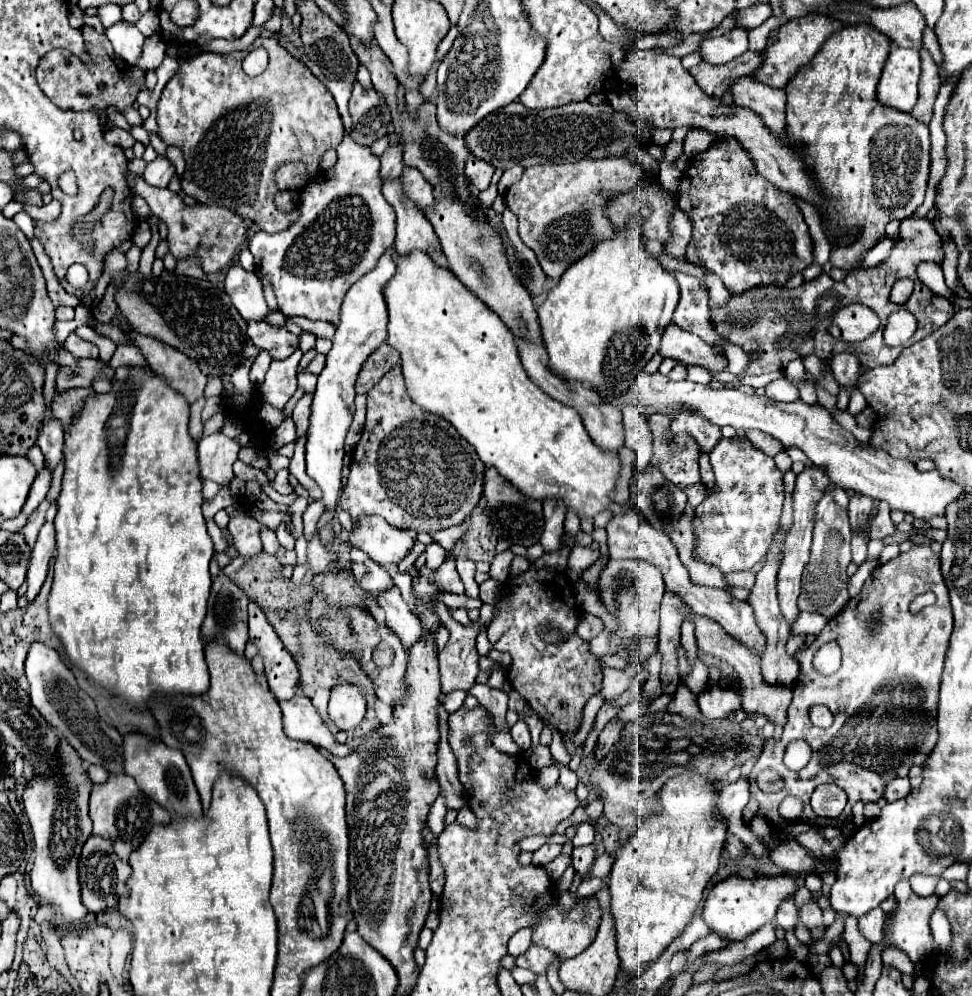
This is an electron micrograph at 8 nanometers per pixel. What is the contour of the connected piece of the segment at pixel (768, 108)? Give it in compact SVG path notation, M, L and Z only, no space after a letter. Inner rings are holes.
M741 76L729 86L733 102L757 112L769 132L793 154L803 156L805 144L787 136L785 124L785 92L759 82L755 76Z

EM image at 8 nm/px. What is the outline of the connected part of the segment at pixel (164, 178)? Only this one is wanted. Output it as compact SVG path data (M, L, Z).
M157 156L157 160L149 162L143 172L143 178L157 188L167 188L173 176L175 176L175 166L165 156Z

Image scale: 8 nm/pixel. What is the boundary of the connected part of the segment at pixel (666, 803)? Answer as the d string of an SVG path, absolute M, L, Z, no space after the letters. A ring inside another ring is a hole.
M687 772L667 780L659 792L663 810L655 816L643 818L637 824L635 834L631 834L625 848L617 850L615 864L609 880L611 894L611 916L617 934L617 952L621 958L621 974L627 980L641 976L651 962L655 962L661 952L685 930L691 922L709 880L719 868L721 850L727 836L727 824L715 814L715 788L713 784L697 774Z

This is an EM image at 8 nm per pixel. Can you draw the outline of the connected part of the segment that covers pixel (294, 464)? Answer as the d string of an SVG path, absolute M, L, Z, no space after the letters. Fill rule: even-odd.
M305 438L303 440L297 440L297 448L295 448L295 456L291 458L291 466L289 466L289 470L291 470L291 474L299 480L299 484L303 486L303 488L307 488L307 486L311 486L311 478L307 476L307 472L305 472L305 456L303 456L303 446L305 446Z

